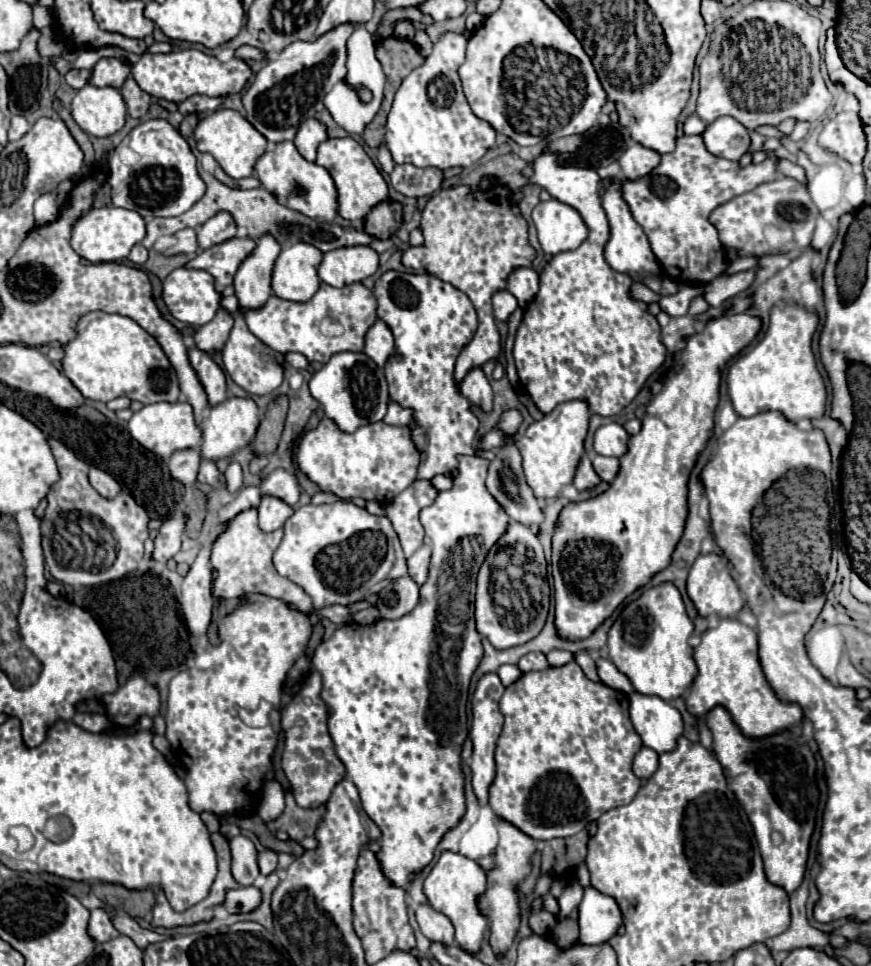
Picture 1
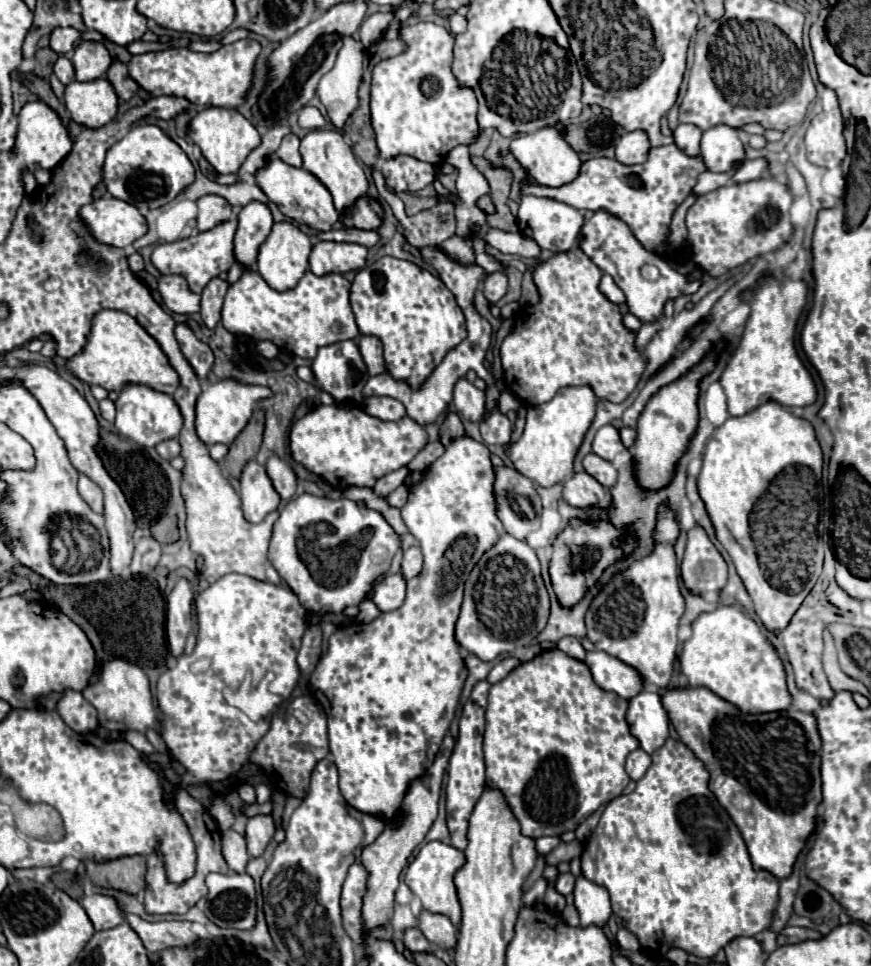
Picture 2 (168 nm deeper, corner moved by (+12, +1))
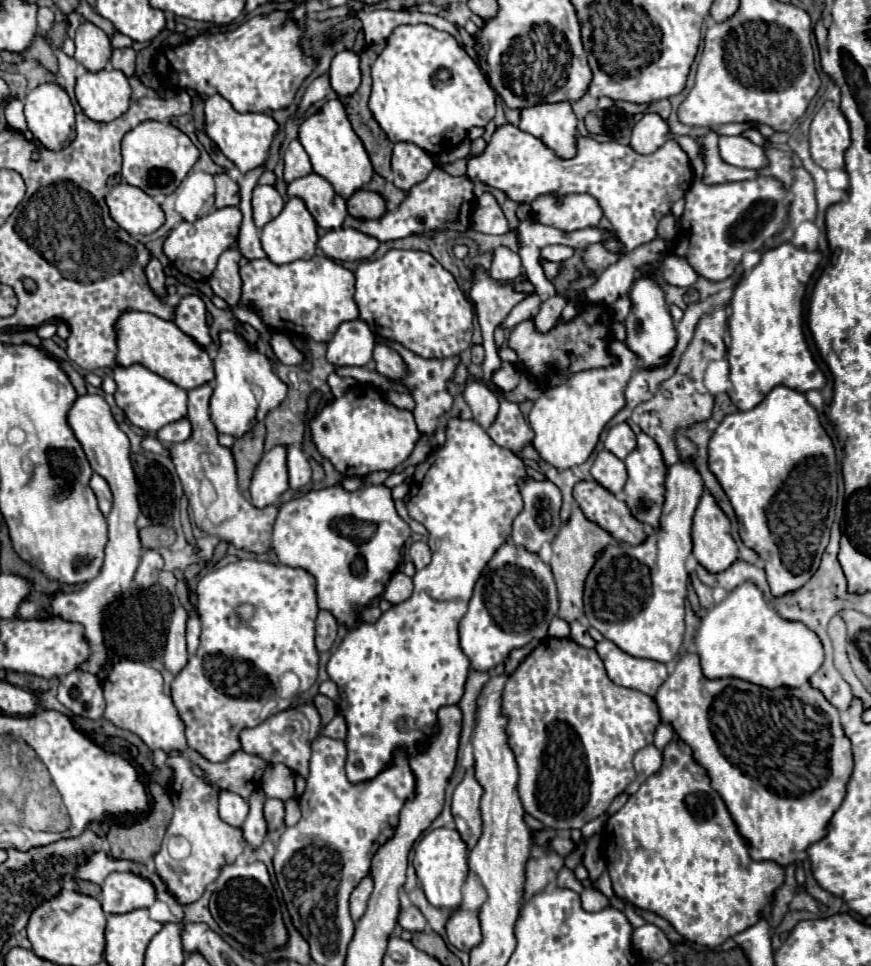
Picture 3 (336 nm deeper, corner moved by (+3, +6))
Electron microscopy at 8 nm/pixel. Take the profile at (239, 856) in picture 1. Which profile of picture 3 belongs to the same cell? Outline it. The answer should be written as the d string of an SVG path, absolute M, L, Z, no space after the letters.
M257 788L249 798L249 816L241 826L243 838L253 850L257 850L267 836L267 824L263 820L263 804L265 804L265 792Z

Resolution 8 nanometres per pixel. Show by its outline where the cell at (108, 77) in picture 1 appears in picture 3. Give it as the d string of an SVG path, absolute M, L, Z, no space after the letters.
M83 22L75 34L75 60L89 72L99 72L111 60L111 40L109 36L91 22Z

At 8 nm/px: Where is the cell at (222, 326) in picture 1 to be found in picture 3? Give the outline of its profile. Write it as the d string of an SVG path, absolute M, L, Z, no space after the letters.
M237 244L227 250L219 262L215 272L209 278L209 284L213 288L213 292L223 298L229 306L237 306L239 302L239 294L241 294L241 278L239 278L239 260L241 254L237 250Z

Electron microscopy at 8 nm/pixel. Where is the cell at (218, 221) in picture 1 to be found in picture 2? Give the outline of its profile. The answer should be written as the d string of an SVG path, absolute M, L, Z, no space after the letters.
M204 195L196 203L198 203L198 217L196 217L198 231L212 229L214 225L228 221L232 215L230 203L220 195Z

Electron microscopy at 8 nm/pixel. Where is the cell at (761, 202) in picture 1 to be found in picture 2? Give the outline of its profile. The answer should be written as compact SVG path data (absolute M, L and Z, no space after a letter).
M772 177L718 187L706 195L696 197L694 205L688 209L686 251L692 255L700 271L720 277L730 269L744 265L748 259L778 249L792 237L788 213L790 205L790 189Z

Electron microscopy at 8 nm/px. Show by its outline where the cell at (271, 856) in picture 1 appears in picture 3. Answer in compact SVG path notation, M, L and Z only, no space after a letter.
M267 800L263 814L265 814L265 820L267 820L267 830L269 832L279 830L283 826L283 816L285 816L283 800Z

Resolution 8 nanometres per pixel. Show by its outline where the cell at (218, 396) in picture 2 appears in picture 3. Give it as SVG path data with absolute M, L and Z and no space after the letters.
M221 332L221 346L215 360L215 390L211 396L211 420L219 434L231 434L233 438L243 436L253 428L255 422L264 421L267 414L278 407L287 396L287 386L275 376L265 354L251 350L235 332Z

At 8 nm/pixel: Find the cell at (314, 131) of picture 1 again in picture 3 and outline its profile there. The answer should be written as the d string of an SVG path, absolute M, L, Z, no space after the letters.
M295 138L285 150L285 182L291 182L309 172L311 172L311 160L301 142Z

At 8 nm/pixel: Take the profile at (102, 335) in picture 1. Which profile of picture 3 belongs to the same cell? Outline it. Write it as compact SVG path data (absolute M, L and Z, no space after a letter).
M123 312L115 324L115 336L117 336L117 354L115 354L115 366L129 368L133 364L141 364L149 368L151 372L171 380L183 390L193 390L205 382L211 382L215 378L211 360L207 352L197 346L187 334L183 334L175 322L161 320L147 312Z

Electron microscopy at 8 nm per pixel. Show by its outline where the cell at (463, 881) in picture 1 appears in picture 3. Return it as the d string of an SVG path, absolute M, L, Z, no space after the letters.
M437 828L427 832L421 842L415 848L413 866L417 872L417 878L421 882L421 888L427 896L427 900L435 908L443 910L455 910L461 906L463 900L463 884L467 880L467 844L459 836L457 830L449 828Z

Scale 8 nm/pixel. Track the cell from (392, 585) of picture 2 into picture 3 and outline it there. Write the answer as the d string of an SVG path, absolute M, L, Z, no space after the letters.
M395 572L383 592L383 598L389 600L391 604L401 604L411 596L411 592L413 592L413 580L403 572Z

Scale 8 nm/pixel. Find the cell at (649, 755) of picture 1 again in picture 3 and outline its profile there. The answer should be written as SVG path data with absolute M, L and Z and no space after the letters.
M645 746L635 754L635 772L637 772L637 782L643 782L647 776L657 772L661 768L661 752L655 746Z

